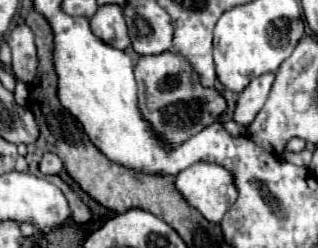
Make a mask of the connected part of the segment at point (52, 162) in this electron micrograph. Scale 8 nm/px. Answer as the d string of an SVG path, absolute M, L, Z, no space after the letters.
M46 153L46 155L42 157L40 171L42 171L44 175L58 175L58 173L62 171L62 161L60 161L60 157L54 155L54 153Z

